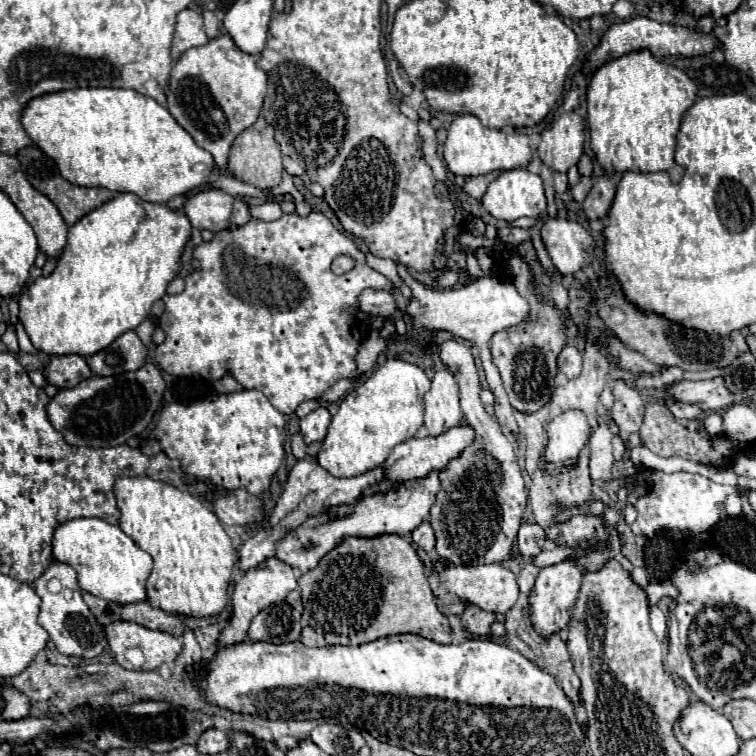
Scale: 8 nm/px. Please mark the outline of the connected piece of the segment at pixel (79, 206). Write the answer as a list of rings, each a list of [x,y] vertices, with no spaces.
[[[28,146],[28,148],[20,150],[18,158],[20,158],[22,170],[24,170],[24,176],[28,178],[28,182],[32,182],[32,186],[36,186],[36,190],[40,190],[44,196],[48,196],[52,200],[52,204],[58,208],[58,212],[62,214],[62,218],[68,226],[76,224],[76,220],[80,220],[84,214],[88,214],[90,210],[102,206],[106,200],[112,198],[112,192],[106,190],[106,188],[80,188],[80,186],[74,186],[68,180],[64,180],[58,174],[58,168],[56,168],[54,160],[50,160],[36,146]]]

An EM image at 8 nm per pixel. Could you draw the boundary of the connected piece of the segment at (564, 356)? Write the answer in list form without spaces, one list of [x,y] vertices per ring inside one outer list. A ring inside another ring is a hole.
[[[566,346],[558,356],[558,370],[566,378],[576,378],[582,372],[582,354],[574,346]]]

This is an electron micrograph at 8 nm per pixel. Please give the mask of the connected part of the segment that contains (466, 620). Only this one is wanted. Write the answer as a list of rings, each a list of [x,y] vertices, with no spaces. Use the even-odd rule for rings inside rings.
[[[468,604],[468,608],[464,610],[462,614],[462,628],[468,632],[468,634],[474,634],[474,636],[490,636],[490,626],[496,622],[496,616],[492,612],[486,612],[474,604]]]

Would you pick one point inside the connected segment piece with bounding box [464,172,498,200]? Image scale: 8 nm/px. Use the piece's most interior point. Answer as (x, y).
(476, 186)

